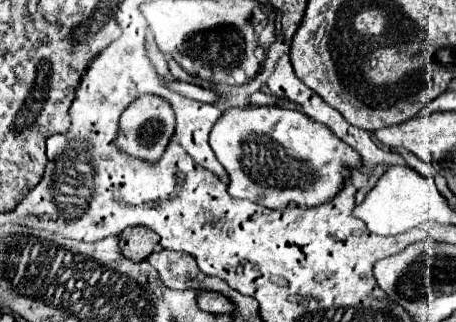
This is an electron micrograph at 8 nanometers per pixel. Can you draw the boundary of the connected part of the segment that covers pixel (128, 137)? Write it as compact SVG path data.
M143 95L143 97L135 99L123 111L123 115L119 119L119 133L117 133L115 143L117 143L119 151L123 151L131 157L155 163L163 155L173 131L175 131L175 115L173 115L171 105L163 97Z

